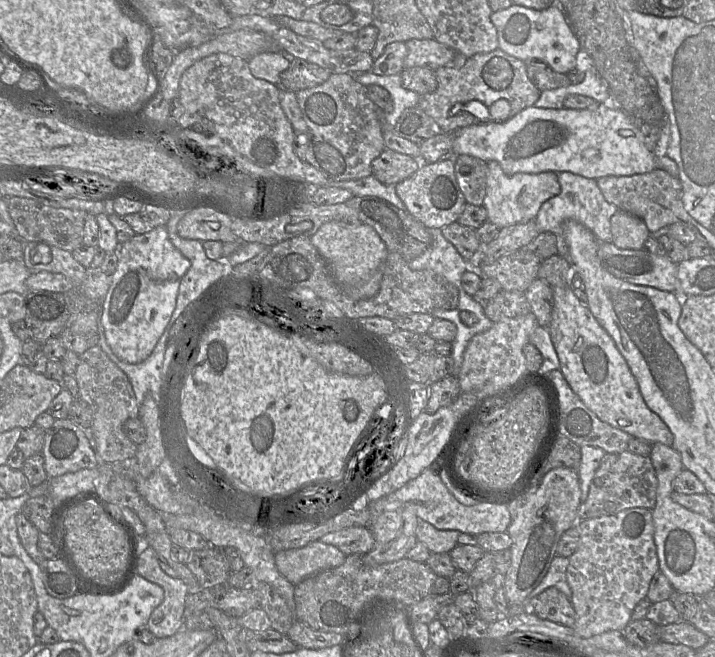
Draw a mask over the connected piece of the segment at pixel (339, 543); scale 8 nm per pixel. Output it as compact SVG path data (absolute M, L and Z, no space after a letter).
M352 526L328 533L319 539L341 550L346 556L366 554L374 547L375 539L369 527Z

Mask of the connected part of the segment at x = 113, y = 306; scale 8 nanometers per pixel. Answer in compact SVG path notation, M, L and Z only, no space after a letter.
M166 225L157 226L144 234L135 234L121 245L118 243L118 263L111 276L111 285L100 304L100 321L106 341L119 359L137 364L149 357L170 321L181 279L190 265L189 259L170 241Z

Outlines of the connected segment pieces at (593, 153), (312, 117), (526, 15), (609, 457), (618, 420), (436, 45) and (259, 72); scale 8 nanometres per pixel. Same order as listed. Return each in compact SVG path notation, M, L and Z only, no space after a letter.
M599 104L596 109L551 109L532 106L503 122L488 121L464 127L454 134L453 154L467 154L484 161L495 160L508 175L567 171L597 180L604 176L644 174L657 167L656 157L644 144L639 125L622 109L605 104Z
M331 74L327 81L313 88L296 92L299 107L310 132L310 146L306 162L319 170L326 178L337 181L360 179L372 174L371 163L386 148L383 139L383 123L379 108L370 100L366 86L356 81L353 74Z
M559 1L544 10L512 4L507 9L492 12L491 21L497 30L498 46L505 53L524 62L541 61L558 73L567 74L577 66L580 43Z
M628 450L606 453L594 475L588 497L578 508L578 519L587 520L614 515L629 508L653 510L657 499L658 481L650 456L641 456Z
M568 285L553 287L551 320L546 328L559 358L559 370L574 393L601 421L651 444L673 445L672 432L646 405L636 378L615 342Z
M411 39L406 42L407 56L404 69L427 67L436 70L440 67L454 67L457 53L454 49L432 39Z
M262 52L248 60L251 74L258 79L280 85L280 75L287 70L295 58L283 52Z

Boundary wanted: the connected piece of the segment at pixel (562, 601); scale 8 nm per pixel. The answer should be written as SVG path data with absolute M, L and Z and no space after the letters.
M550 587L528 601L528 608L538 617L573 627L576 619L571 601L555 587Z

